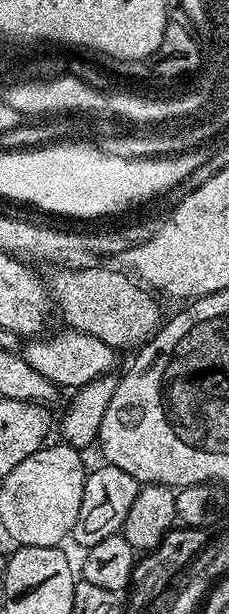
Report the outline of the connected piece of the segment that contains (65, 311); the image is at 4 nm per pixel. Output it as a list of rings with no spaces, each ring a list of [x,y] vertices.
[[[99,265],[77,271],[56,269],[51,273],[50,294],[55,310],[71,330],[90,333],[90,337],[98,337],[98,341],[117,349],[139,349],[160,330],[162,318],[157,296],[135,278],[127,279],[122,272]]]

